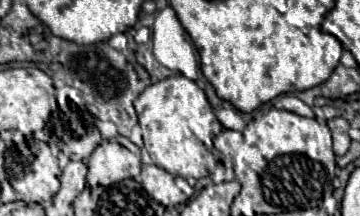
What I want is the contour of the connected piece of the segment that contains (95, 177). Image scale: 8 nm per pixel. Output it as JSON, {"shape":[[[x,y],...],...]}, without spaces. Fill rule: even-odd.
{"shape":[[[102,141],[88,159],[88,175],[86,181],[90,187],[114,185],[118,181],[130,179],[134,173],[140,173],[140,155],[132,153],[130,149],[122,149],[116,141]]]}

